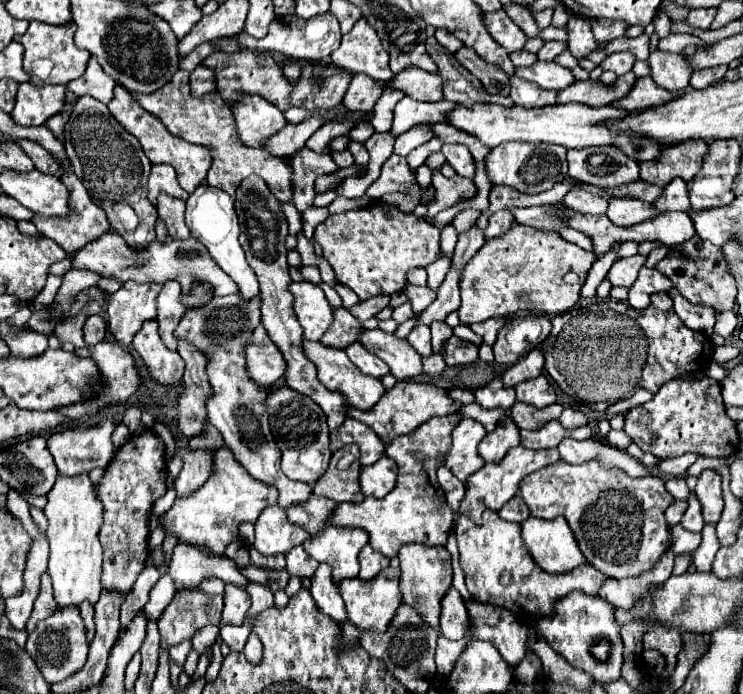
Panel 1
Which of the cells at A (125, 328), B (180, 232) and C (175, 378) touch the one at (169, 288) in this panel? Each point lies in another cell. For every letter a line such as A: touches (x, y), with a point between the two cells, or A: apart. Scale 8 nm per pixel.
A: touches (156, 302)
B: apart
C: touches (162, 339)

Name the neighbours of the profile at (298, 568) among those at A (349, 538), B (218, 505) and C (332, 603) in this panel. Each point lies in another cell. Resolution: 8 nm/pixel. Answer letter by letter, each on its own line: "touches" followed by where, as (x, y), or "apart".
A: touches (310, 555)
B: apart
C: touches (315, 570)

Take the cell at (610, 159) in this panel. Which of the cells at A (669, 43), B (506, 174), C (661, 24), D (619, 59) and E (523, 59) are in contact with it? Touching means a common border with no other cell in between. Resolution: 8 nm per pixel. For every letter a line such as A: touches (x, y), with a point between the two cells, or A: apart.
A: apart
B: touches (567, 162)
C: apart
D: apart
E: apart

